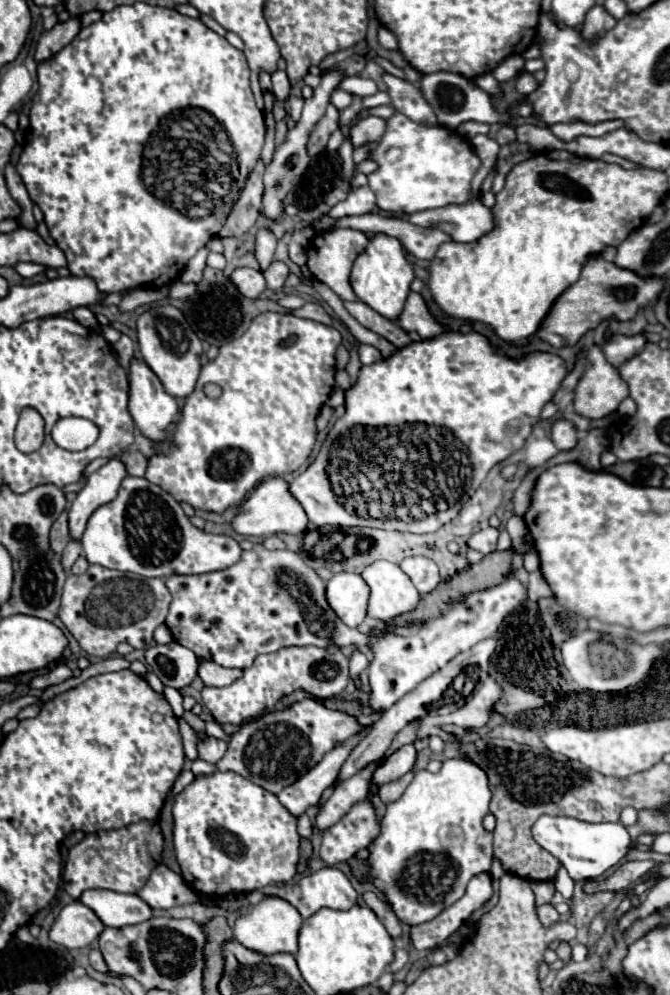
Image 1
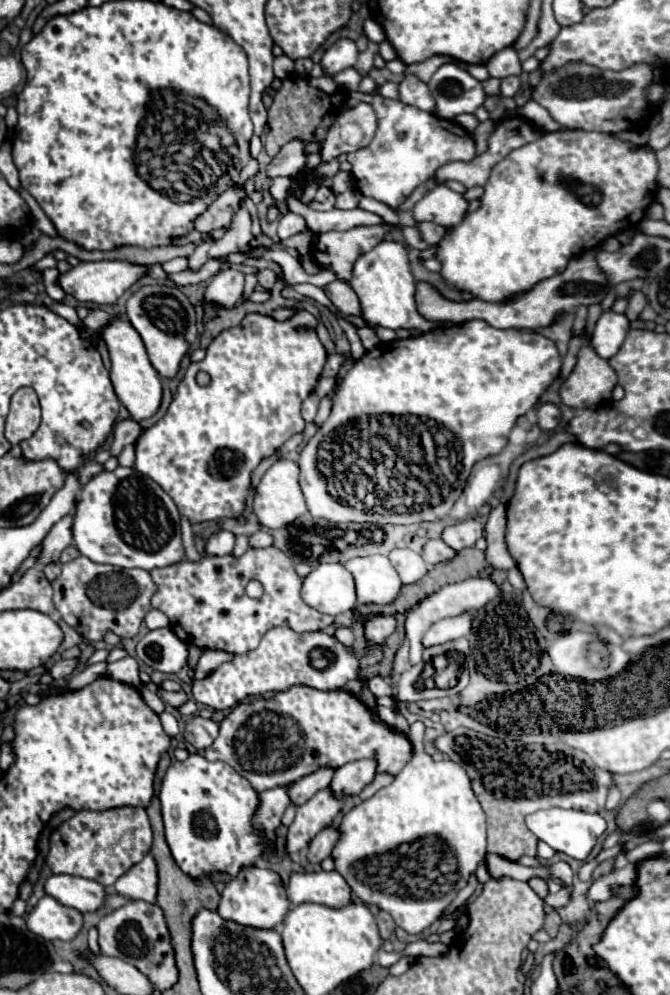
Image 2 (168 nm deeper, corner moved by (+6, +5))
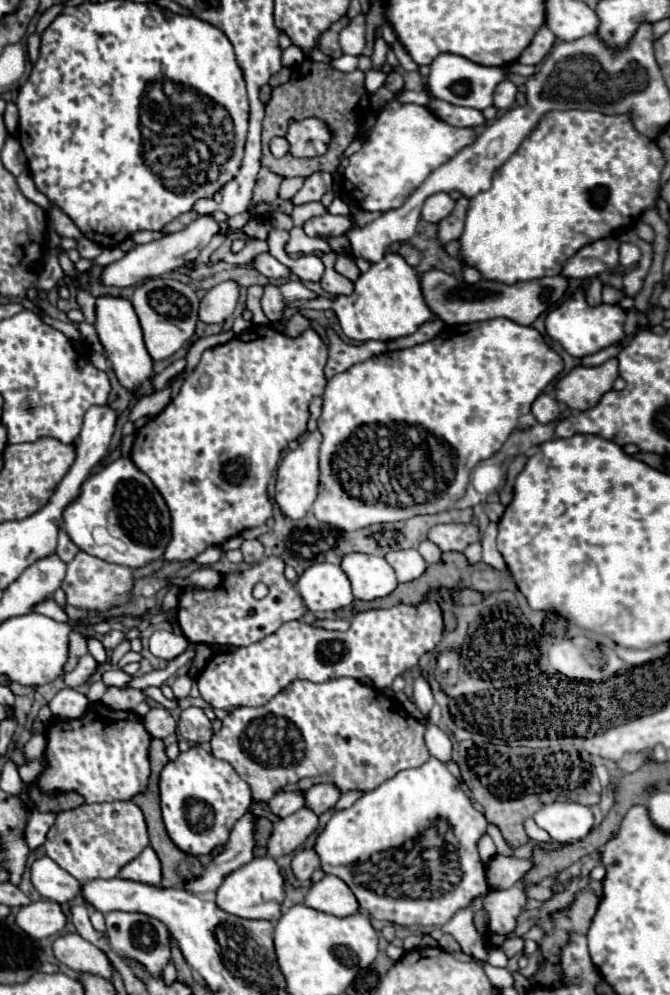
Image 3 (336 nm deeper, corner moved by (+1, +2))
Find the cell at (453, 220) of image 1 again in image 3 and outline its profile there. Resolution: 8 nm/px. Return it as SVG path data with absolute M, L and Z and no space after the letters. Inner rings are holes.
M434 193L432 197L428 197L422 205L422 213L420 217L428 223L438 223L444 217L448 217L454 209L454 201L450 199L448 193Z

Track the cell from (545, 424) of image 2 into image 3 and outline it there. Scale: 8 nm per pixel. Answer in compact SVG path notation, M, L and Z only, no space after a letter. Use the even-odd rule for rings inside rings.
M542 393L532 403L532 415L536 417L538 423L554 423L560 417L560 405L558 405L558 401L552 395Z

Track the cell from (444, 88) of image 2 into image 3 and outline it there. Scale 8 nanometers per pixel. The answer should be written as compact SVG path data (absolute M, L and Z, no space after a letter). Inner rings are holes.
M442 53L430 65L430 75L426 81L428 81L428 89L434 97L440 97L442 101L448 101L452 105L462 105L462 107L472 107L472 109L482 111L492 105L494 89L504 79L506 79L504 67L486 67L486 65L478 65L466 57L460 57L460 55Z

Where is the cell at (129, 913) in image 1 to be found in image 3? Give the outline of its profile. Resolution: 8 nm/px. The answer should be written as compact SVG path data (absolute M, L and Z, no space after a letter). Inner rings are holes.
M40 857L32 863L30 881L44 899L56 903L68 903L72 897L80 895L80 881L60 869L50 857Z

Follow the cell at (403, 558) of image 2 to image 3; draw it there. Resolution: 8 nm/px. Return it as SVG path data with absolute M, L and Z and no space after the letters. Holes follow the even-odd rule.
M404 549L404 551L390 551L384 555L386 561L396 571L396 579L400 583L414 581L426 571L426 561L416 549Z

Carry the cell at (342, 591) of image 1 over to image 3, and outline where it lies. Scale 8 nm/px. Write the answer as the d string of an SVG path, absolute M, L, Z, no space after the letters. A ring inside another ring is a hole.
M316 563L298 577L298 591L310 611L336 611L354 601L350 581L334 563Z

